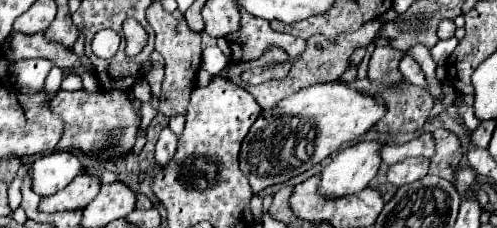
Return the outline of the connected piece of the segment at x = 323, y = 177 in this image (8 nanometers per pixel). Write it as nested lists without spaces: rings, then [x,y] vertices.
[[[360,142],[340,150],[320,172],[318,194],[322,198],[344,198],[368,186],[380,168],[380,144]]]

